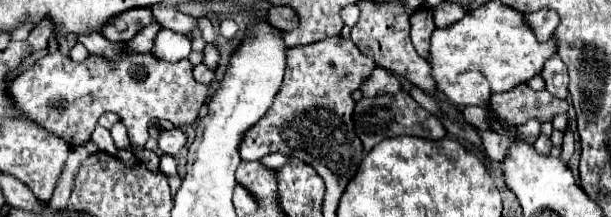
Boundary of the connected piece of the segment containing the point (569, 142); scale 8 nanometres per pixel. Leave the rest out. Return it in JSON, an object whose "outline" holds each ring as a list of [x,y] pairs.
{"outline":[[[570,127],[564,132],[564,139],[562,144],[562,160],[570,160],[572,158],[572,152],[575,151],[575,139],[573,132],[571,131]]]}

